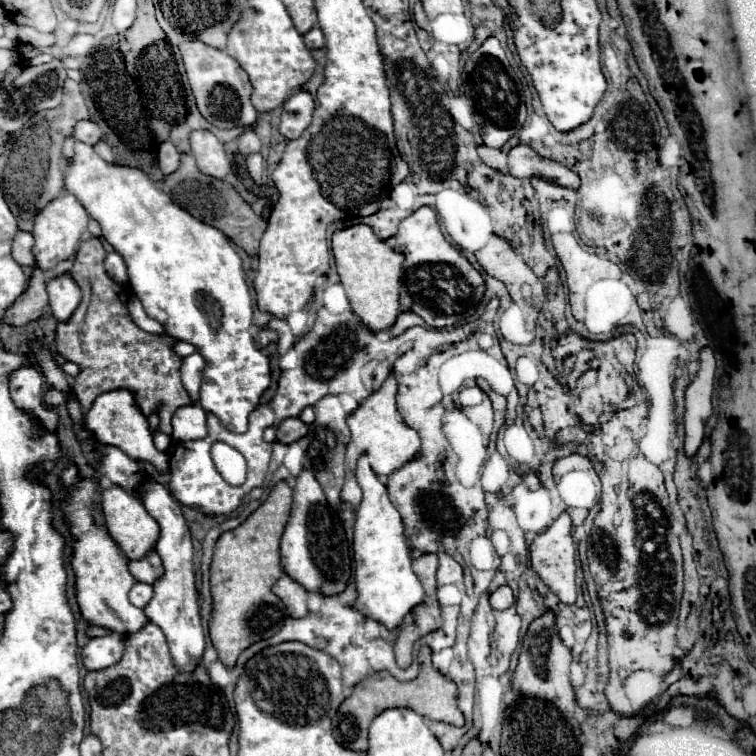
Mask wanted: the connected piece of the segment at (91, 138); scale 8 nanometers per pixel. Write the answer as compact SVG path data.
M80 121L74 129L74 137L82 143L88 143L88 145L96 145L100 139L102 139L102 131L96 123L92 121Z

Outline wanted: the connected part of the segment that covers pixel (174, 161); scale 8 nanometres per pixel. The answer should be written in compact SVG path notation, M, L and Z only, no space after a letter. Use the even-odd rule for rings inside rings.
M170 141L160 145L158 163L160 163L160 169L162 169L164 175L170 175L172 171L178 169L178 165L180 165L180 153L178 153L178 149Z

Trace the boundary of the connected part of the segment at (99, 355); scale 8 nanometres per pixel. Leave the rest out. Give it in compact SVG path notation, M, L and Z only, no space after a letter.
M90 237L80 243L78 249L80 261L86 261L90 283L92 283L92 301L86 313L86 319L80 329L80 341L82 341L82 359L80 359L80 373L74 377L74 393L78 401L82 403L82 409L88 411L92 407L94 399L102 393L114 391L114 389L126 389L134 395L138 409L148 417L152 413L158 413L160 431L170 435L172 425L170 419L174 411L182 405L190 405L190 397L186 389L180 383L180 365L182 357L174 353L176 339L170 335L152 335L138 329L128 313L128 291L122 289L122 285L114 283L106 271L104 271L104 257L106 251L100 243L100 239Z

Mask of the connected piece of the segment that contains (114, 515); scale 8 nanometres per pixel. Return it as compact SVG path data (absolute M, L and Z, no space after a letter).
M112 485L102 491L100 505L102 505L102 513L104 513L104 521L106 521L106 529L110 537L116 541L116 545L122 549L122 553L128 559L142 559L148 551L154 549L156 539L160 535L158 523L154 517L148 515L148 511L142 507L142 503L134 495L130 495L122 487Z

